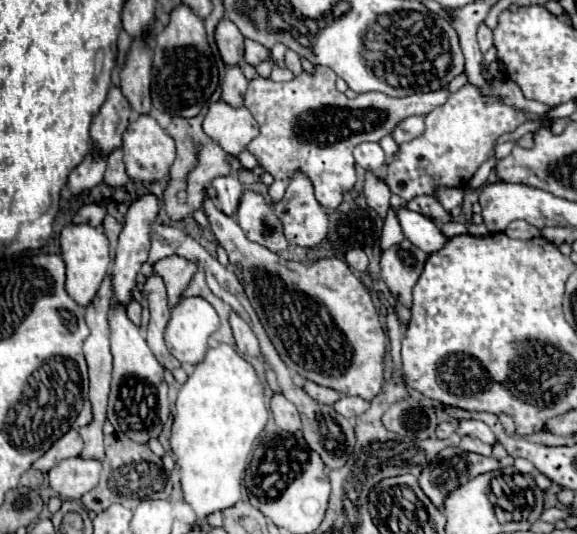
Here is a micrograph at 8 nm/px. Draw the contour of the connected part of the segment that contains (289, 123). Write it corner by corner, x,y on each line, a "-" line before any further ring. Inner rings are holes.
316,67
314,75
302,73
288,83
256,77
248,85
244,105
258,121
260,135
248,145
248,151
252,151
258,163
274,177
270,185
270,197
274,201
282,199
290,185
290,175
300,171
312,181
318,203
326,209
338,209
344,193
352,191
356,183
354,147
392,135
400,121
412,115
428,115
434,107
444,105
446,99
446,87
428,93
412,93
408,97
362,93
348,99
336,89
336,73
328,67

